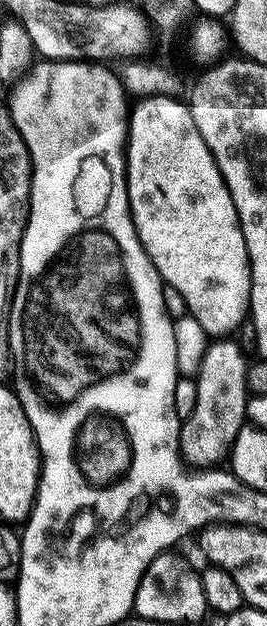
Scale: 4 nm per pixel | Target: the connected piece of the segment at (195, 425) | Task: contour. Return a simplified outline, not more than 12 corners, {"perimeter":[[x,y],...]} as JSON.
{"perimeter":[[233,339],[208,346],[179,453],[217,467],[246,424],[247,360]]}

